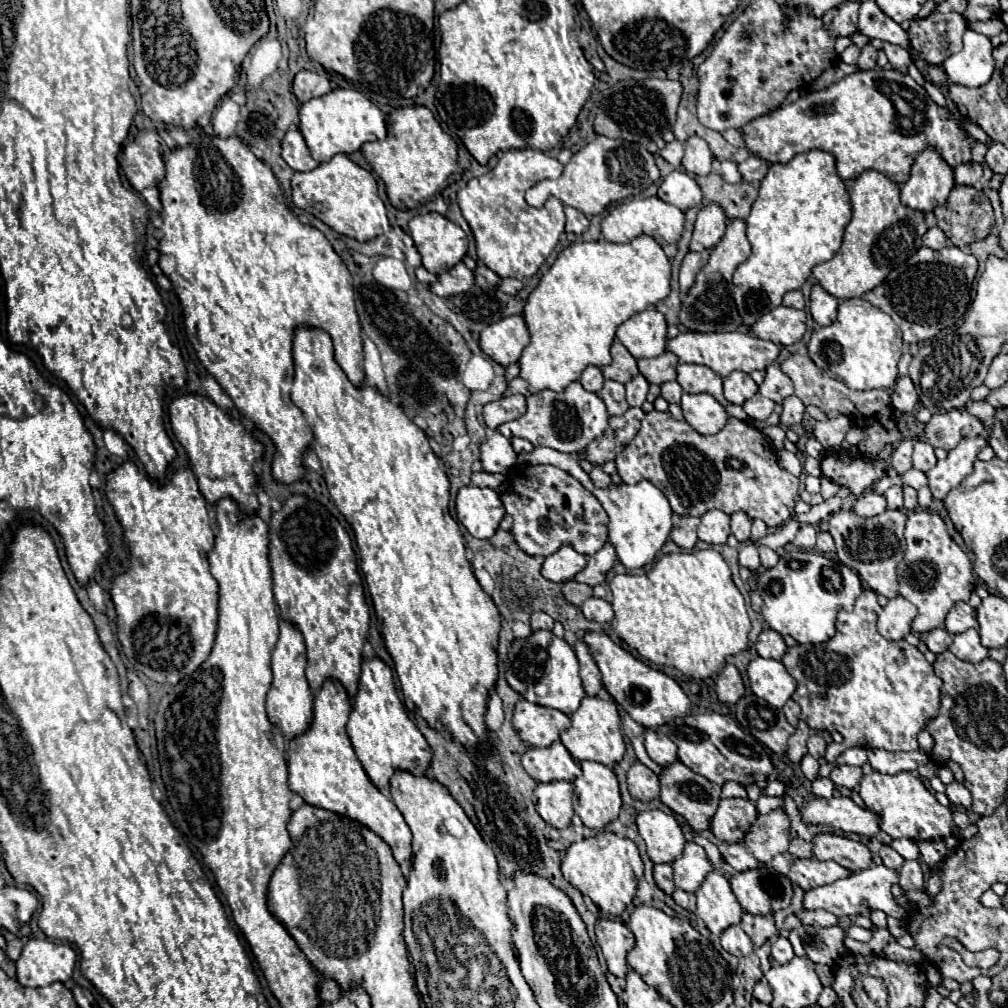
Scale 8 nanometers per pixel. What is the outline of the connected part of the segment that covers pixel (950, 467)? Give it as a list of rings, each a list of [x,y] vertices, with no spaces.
[[[988,431],[980,433],[978,437],[960,441],[960,445],[952,449],[944,461],[938,461],[936,467],[926,473],[932,499],[942,501],[950,489],[960,485],[960,481],[968,473],[972,473],[972,463],[976,461],[978,451],[986,445],[988,445]]]

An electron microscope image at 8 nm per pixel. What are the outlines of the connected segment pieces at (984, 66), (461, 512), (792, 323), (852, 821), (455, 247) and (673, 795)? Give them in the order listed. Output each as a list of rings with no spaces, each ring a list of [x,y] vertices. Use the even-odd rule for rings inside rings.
[[[966,29],[964,49],[948,57],[942,67],[948,75],[948,81],[952,83],[966,87],[980,87],[988,83],[994,71],[990,39],[972,29]]]
[[[466,485],[456,495],[456,517],[476,539],[492,537],[504,513],[500,495],[492,489]]]
[[[784,305],[762,315],[754,325],[752,333],[758,339],[768,339],[780,345],[792,345],[802,339],[806,331],[806,313],[798,309],[788,309]]]
[[[816,797],[802,809],[806,823],[832,825],[842,833],[876,835],[880,831],[880,815],[868,807],[858,807],[850,797],[822,799]]]
[[[424,213],[410,219],[410,235],[422,255],[422,265],[434,275],[460,263],[468,249],[466,233],[440,213]]]
[[[674,761],[668,767],[662,767],[662,775],[660,775],[660,801],[670,807],[676,815],[684,817],[684,821],[696,831],[704,831],[710,827],[710,819],[716,813],[718,801],[720,801],[720,785],[708,781],[706,777],[694,773],[692,769],[688,769],[682,761]]]

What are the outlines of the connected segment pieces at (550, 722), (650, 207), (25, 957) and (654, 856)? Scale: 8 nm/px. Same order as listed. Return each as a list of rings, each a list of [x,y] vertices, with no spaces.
[[[520,699],[514,707],[512,725],[524,743],[530,743],[532,747],[550,747],[560,739],[560,733],[568,729],[570,719],[556,709]]]
[[[658,197],[628,199],[616,207],[610,207],[608,215],[602,219],[602,233],[604,233],[606,241],[612,241],[612,243],[628,243],[634,237],[640,237],[644,233],[660,245],[664,245],[664,243],[676,245],[682,237],[682,231],[684,231],[684,213],[678,207],[664,203]]]
[[[30,939],[16,961],[16,981],[24,987],[44,987],[72,977],[76,953],[68,943]]]
[[[644,811],[636,819],[638,831],[648,845],[652,863],[672,863],[684,853],[686,839],[678,821],[664,811]]]

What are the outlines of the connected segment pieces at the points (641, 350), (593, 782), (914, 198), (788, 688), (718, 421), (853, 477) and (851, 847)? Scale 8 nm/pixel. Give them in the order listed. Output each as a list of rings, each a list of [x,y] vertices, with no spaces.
[[[656,309],[636,313],[616,331],[616,339],[634,359],[658,357],[666,351],[666,319]]]
[[[582,761],[582,775],[574,781],[574,811],[590,829],[602,829],[620,813],[620,787],[614,771],[596,761]]]
[[[926,149],[916,157],[910,179],[900,185],[900,201],[914,209],[928,213],[948,199],[954,187],[952,167],[932,149]]]
[[[754,657],[748,665],[750,687],[756,697],[764,699],[772,707],[784,707],[796,689],[796,681],[786,671],[782,661]]]
[[[684,393],[680,407],[684,421],[700,435],[718,433],[724,427],[724,421],[728,421],[728,413],[724,411],[724,407],[714,397],[708,397],[708,393]]]
[[[828,451],[826,459],[822,459],[822,475],[832,479],[834,483],[848,485],[854,495],[864,493],[872,487],[872,483],[882,477],[882,471],[874,465],[876,461],[868,463],[864,459],[842,459],[836,451]]]
[[[834,833],[816,835],[812,839],[812,851],[818,861],[836,861],[842,867],[852,869],[852,873],[872,865],[872,853],[864,843]]]

